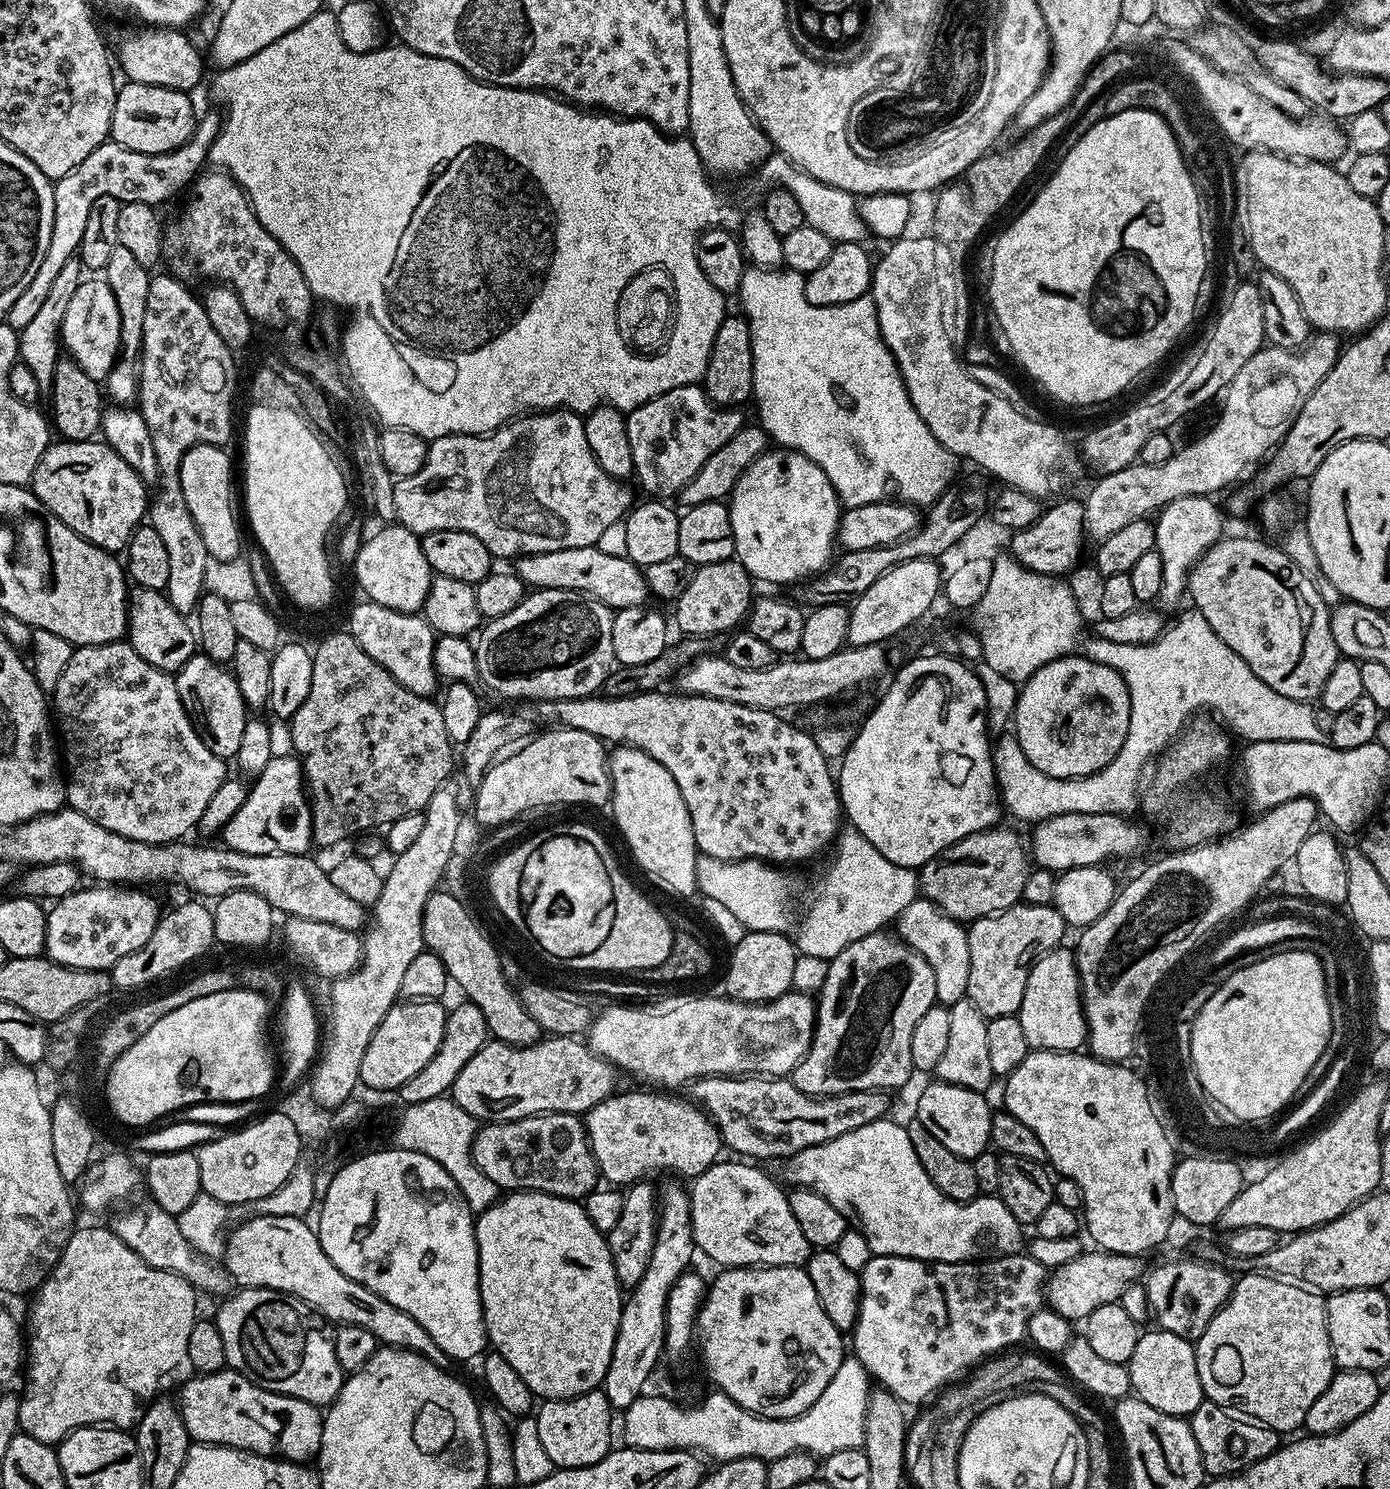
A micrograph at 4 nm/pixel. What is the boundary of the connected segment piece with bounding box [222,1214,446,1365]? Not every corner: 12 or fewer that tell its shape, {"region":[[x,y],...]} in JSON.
{"region":[[249,1216],[222,1257],[240,1288],[297,1296],[333,1325],[435,1364],[410,1314],[346,1278],[298,1216]]}

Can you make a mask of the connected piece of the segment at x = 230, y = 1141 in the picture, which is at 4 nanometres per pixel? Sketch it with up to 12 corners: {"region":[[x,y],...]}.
{"region":[[272,1110],[195,1149],[201,1192],[229,1206],[274,1194],[302,1139]]}

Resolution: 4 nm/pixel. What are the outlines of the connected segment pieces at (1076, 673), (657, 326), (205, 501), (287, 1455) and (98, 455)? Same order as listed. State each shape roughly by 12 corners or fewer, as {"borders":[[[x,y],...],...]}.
{"borders":[[[1079,654],[1041,664],[1014,735],[1042,774],[1076,780],[1122,750],[1126,682]],[[643,268],[616,303],[633,352],[667,348],[676,284],[667,268]],[[219,444],[180,460],[180,489],[209,557],[241,555],[232,460]],[[227,1366],[181,1386],[189,1441],[293,1462],[324,1417]],[[99,439],[49,443],[31,492],[82,539],[123,553],[150,508]]]}

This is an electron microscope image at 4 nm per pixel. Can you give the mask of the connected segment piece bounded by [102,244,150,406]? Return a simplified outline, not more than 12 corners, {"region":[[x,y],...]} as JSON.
{"region":[[116,244],[102,276],[118,302],[120,355],[106,396],[140,395],[142,321],[150,272]]}

